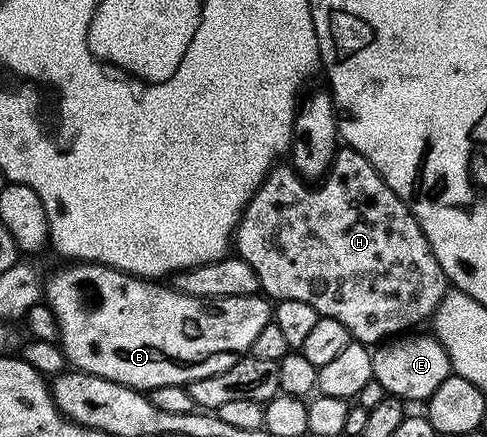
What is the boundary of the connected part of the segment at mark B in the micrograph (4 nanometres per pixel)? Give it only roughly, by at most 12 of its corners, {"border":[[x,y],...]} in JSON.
{"border":[[93,270],[55,324],[68,365],[142,392],[216,376],[268,297]]}

